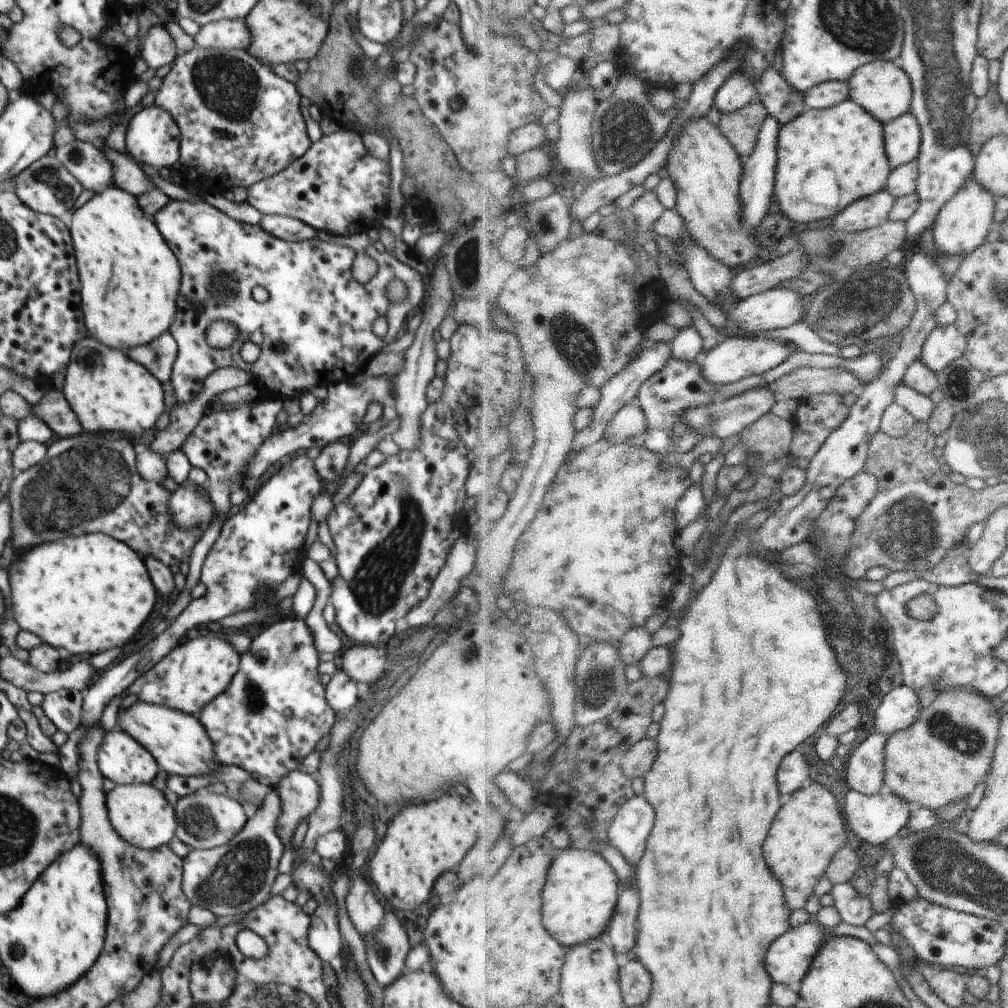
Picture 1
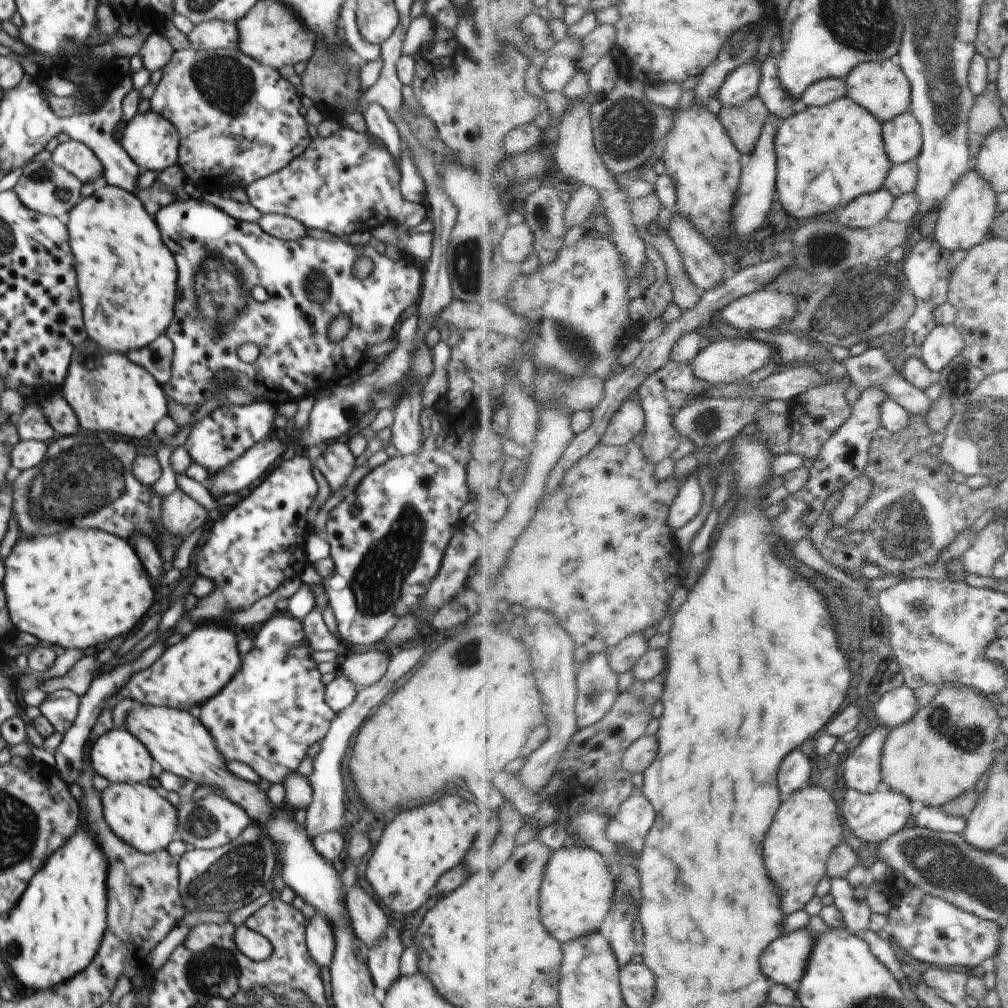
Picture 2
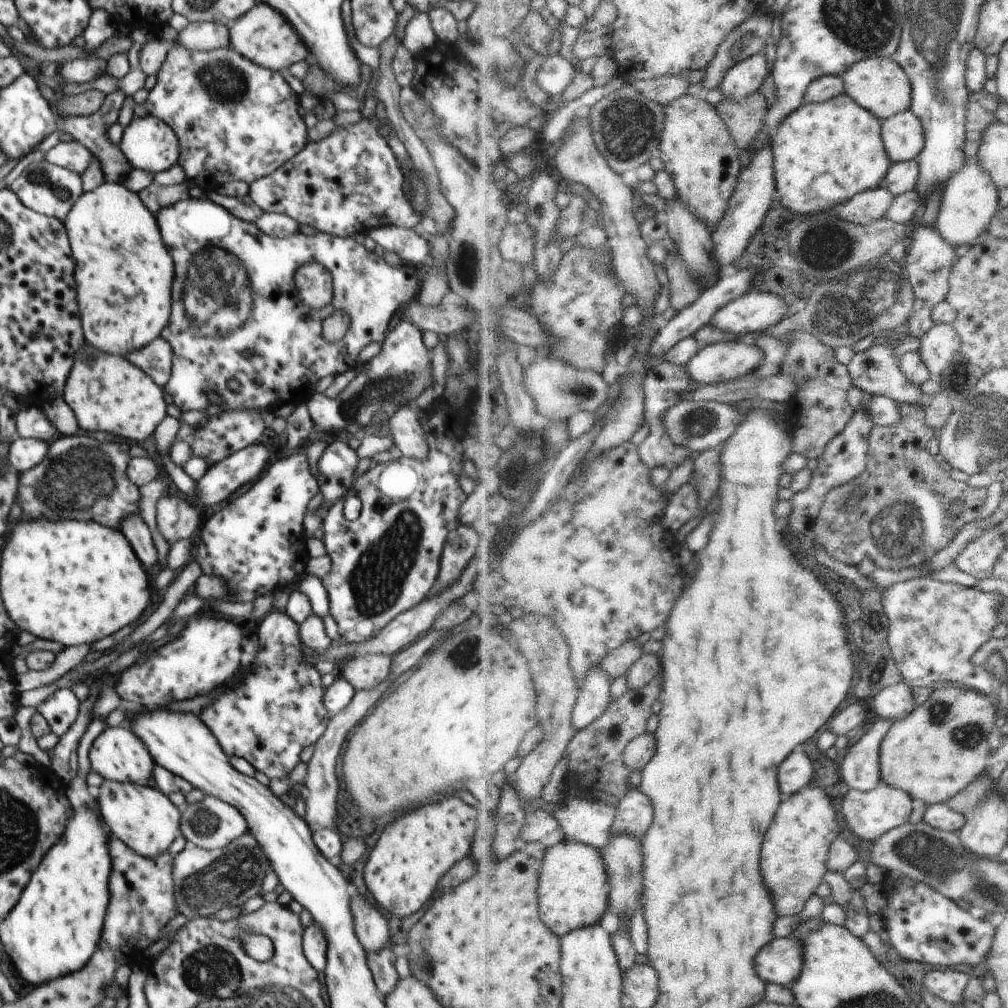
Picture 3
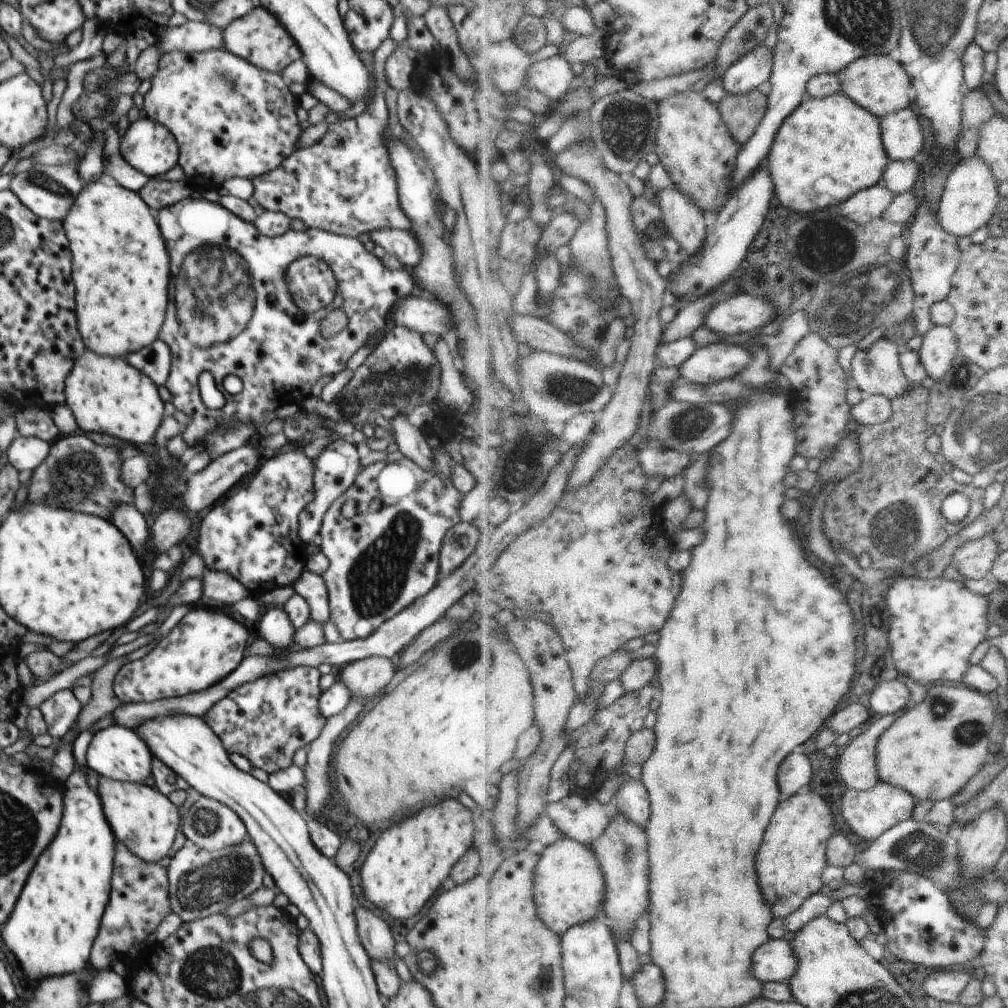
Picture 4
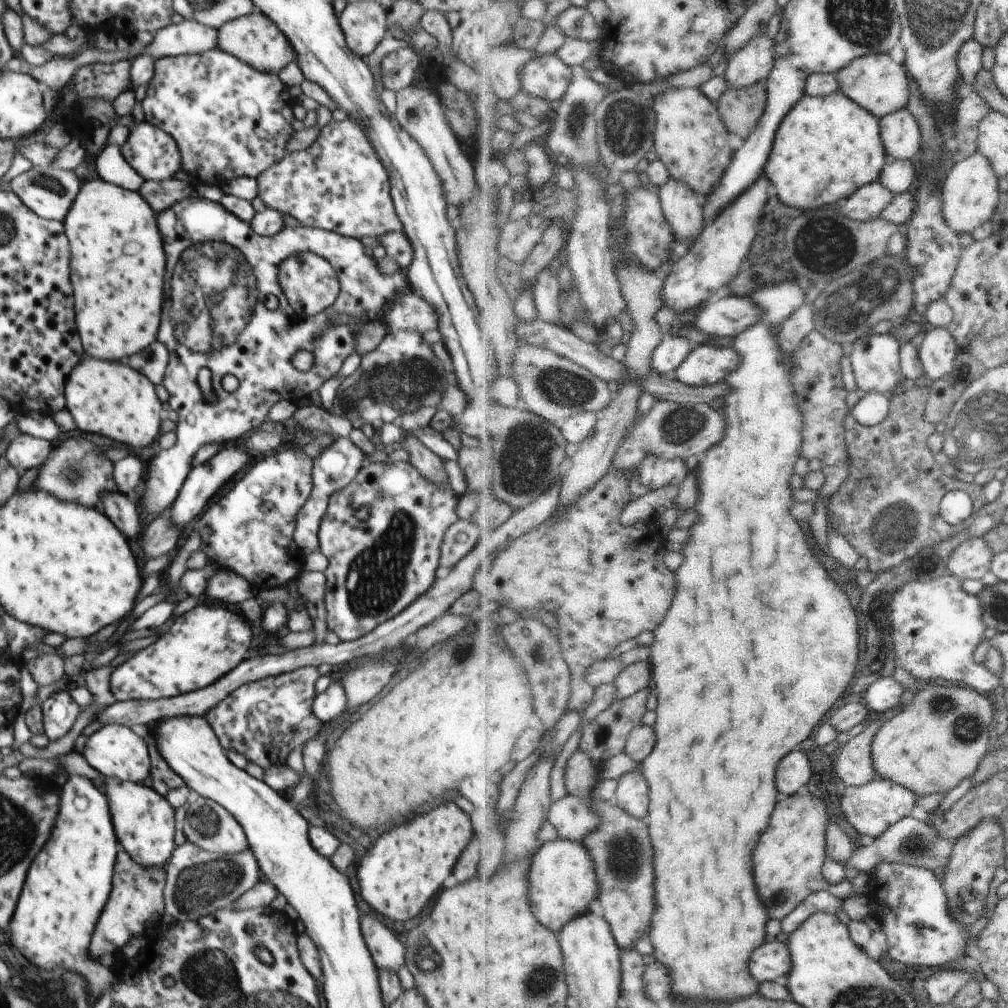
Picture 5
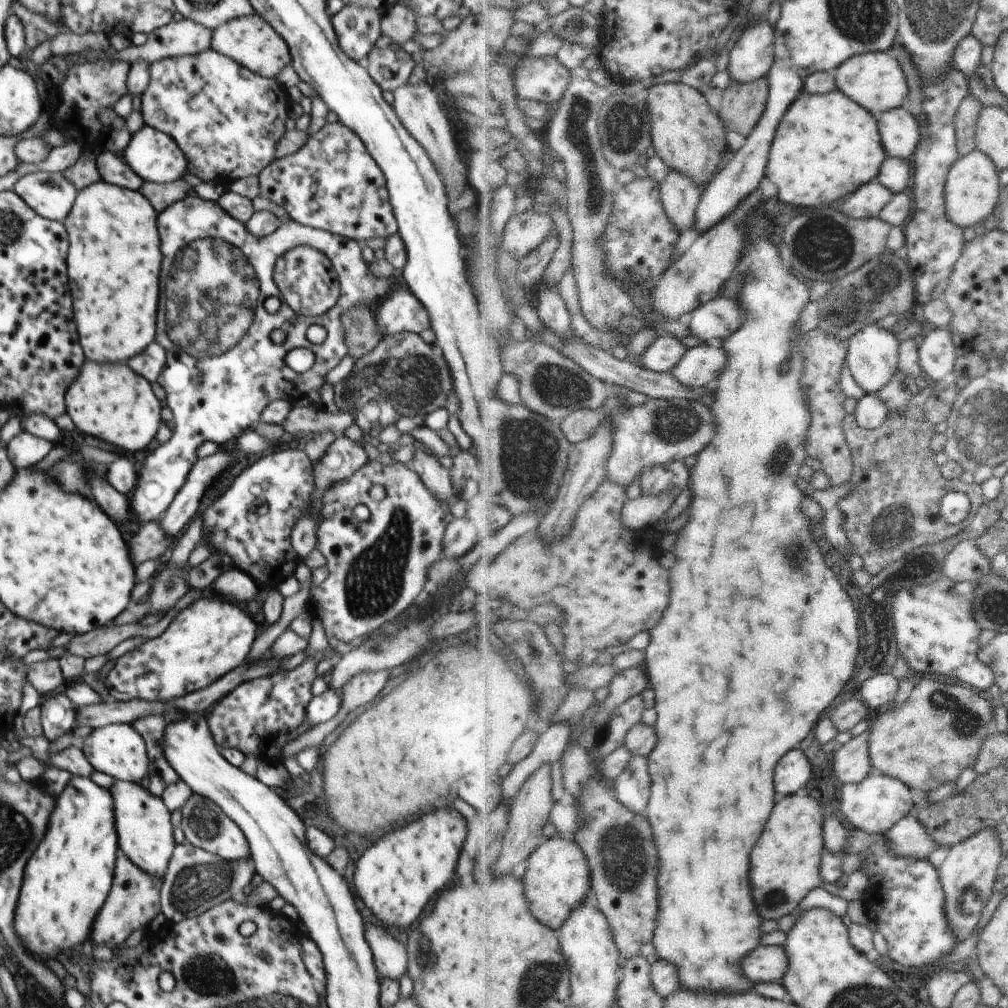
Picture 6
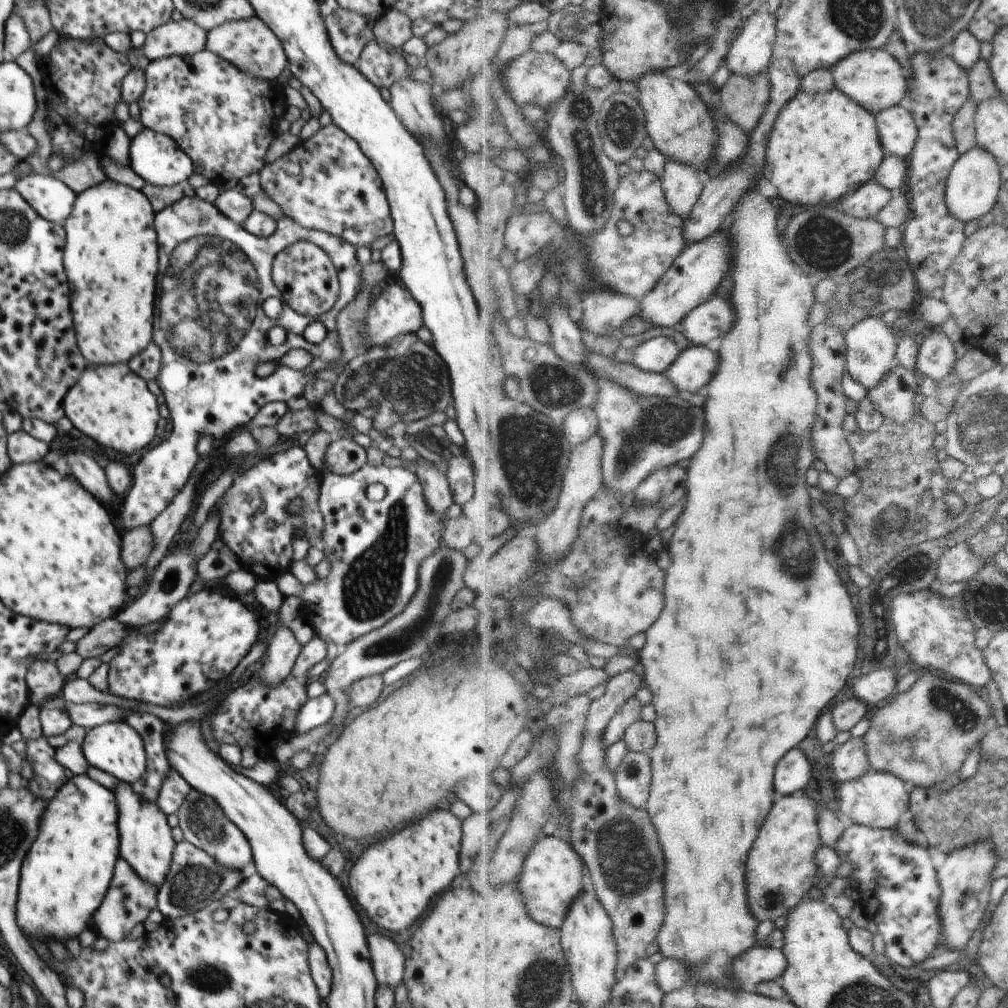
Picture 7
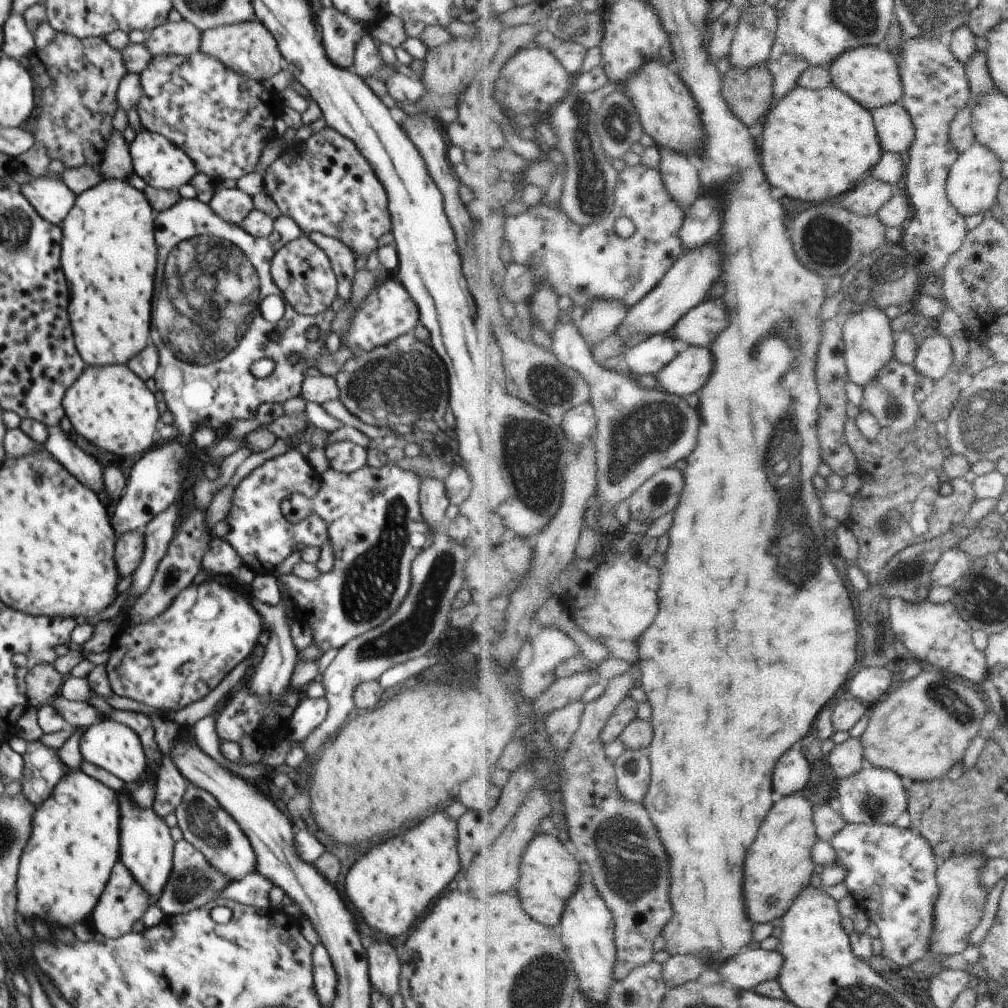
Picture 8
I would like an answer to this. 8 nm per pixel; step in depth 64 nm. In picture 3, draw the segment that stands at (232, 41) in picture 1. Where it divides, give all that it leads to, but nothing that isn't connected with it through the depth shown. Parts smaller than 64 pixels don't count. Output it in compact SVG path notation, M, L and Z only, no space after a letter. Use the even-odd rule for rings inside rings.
M214 22L189 23L177 32L179 47L188 51L214 51L229 47L229 26Z

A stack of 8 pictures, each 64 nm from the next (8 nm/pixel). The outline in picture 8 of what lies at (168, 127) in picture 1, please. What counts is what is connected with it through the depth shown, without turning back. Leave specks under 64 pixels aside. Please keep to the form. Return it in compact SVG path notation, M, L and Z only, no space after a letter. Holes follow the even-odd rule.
M148 130L140 131L134 141L129 144L129 154L132 160L133 174L142 178L146 185L161 190L178 190L189 184L198 173L192 160L164 136Z

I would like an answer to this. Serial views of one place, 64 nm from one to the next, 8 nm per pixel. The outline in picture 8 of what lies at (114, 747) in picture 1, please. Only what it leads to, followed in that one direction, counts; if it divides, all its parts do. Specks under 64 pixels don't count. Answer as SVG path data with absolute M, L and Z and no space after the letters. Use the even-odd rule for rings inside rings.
M106 719L93 723L84 730L79 750L83 760L105 769L124 783L136 782L146 776L147 754L138 734L124 724Z

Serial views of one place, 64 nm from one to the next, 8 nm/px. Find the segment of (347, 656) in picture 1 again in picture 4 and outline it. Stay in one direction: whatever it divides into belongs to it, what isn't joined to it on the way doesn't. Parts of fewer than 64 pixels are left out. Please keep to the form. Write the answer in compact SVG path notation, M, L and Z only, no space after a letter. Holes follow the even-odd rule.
M374 656L343 666L337 680L348 688L351 699L371 700L384 692L397 671L395 659Z

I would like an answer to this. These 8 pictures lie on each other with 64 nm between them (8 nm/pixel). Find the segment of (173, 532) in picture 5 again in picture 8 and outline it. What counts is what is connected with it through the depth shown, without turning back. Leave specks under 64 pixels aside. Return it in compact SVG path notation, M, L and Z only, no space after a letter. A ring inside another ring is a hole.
M128 532L118 536L115 543L115 566L120 578L132 575L139 568L143 547L143 532Z

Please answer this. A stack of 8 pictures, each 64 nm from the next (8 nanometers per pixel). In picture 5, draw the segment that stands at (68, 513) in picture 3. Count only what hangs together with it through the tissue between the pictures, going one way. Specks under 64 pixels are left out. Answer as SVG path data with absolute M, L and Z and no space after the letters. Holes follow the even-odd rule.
M68 438L61 442L59 446L53 448L46 463L40 466L40 474L34 482L34 486L46 493L50 492L53 496L58 496L58 499L80 502L84 506L90 506L90 508L94 506L94 509L99 510L101 503L98 500L104 492L116 491L122 493L117 490L112 479L112 462L100 456L100 452L102 450L98 446L84 438Z

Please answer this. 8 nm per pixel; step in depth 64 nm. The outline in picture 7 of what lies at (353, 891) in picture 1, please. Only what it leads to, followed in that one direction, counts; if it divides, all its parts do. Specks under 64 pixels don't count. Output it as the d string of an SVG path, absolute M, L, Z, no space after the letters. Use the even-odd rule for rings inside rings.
M370 934L367 944L377 984L388 986L390 989L399 986L402 974L404 974L405 957L398 950L398 944L382 934Z

